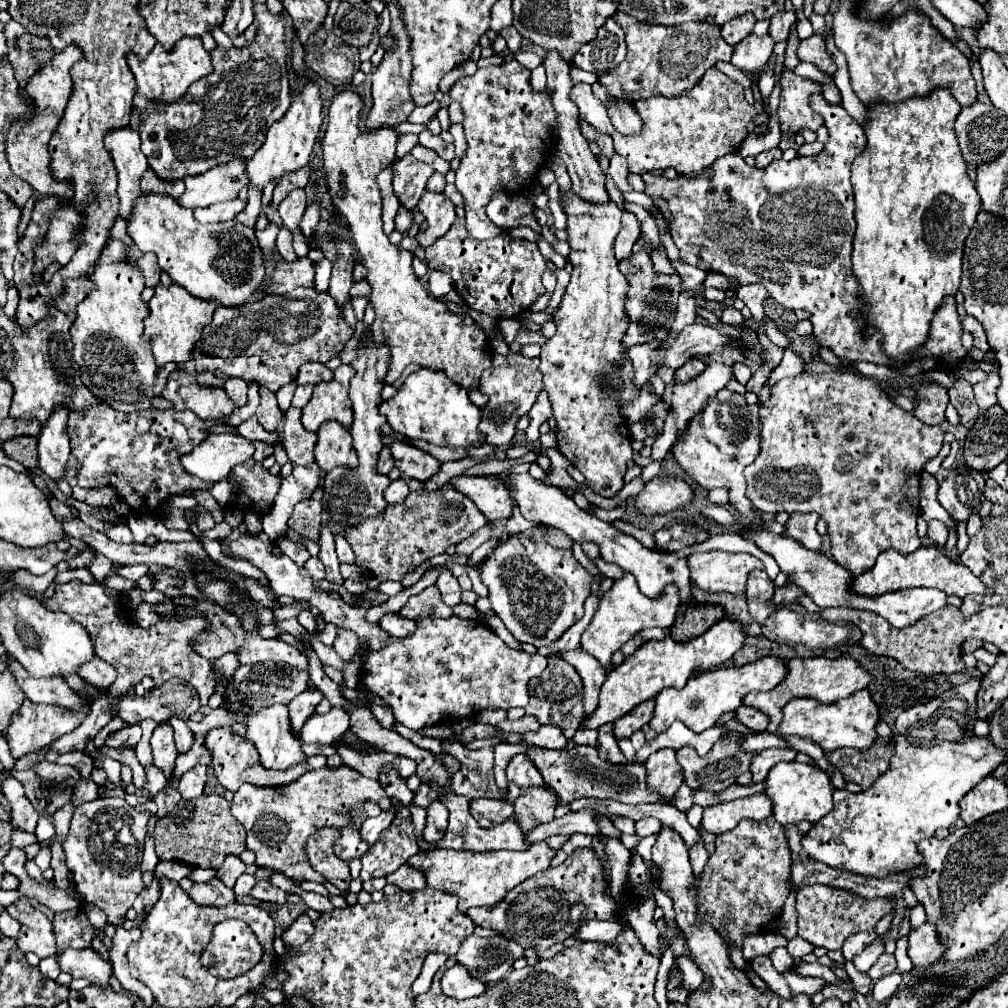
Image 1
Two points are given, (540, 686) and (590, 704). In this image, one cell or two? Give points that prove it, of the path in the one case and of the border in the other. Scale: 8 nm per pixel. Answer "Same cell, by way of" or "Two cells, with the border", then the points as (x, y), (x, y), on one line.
Two cells, with the border (559, 657), (569, 663), (569, 665), (572, 665), (577, 670), (578, 676), (581, 676), (582, 688), (584, 688), (583, 705), (586, 714)

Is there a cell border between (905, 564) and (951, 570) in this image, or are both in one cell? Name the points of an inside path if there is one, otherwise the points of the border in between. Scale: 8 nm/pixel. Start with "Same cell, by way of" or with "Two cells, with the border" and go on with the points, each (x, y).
Same cell, by way of (928, 565)

